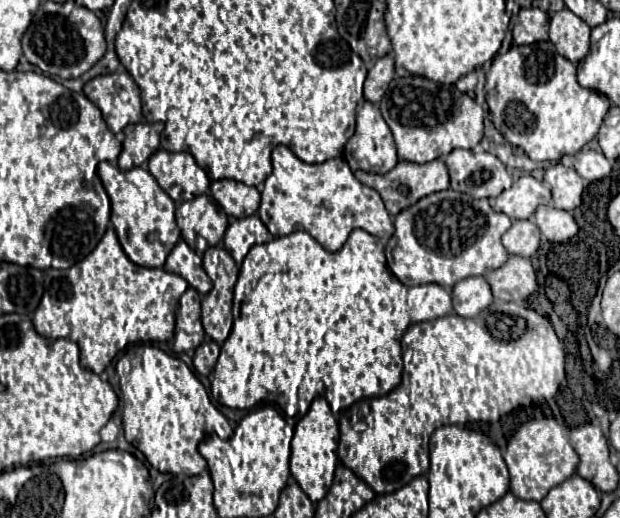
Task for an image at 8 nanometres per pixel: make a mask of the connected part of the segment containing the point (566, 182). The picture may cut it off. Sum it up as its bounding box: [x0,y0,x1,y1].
[544,165,584,211]

